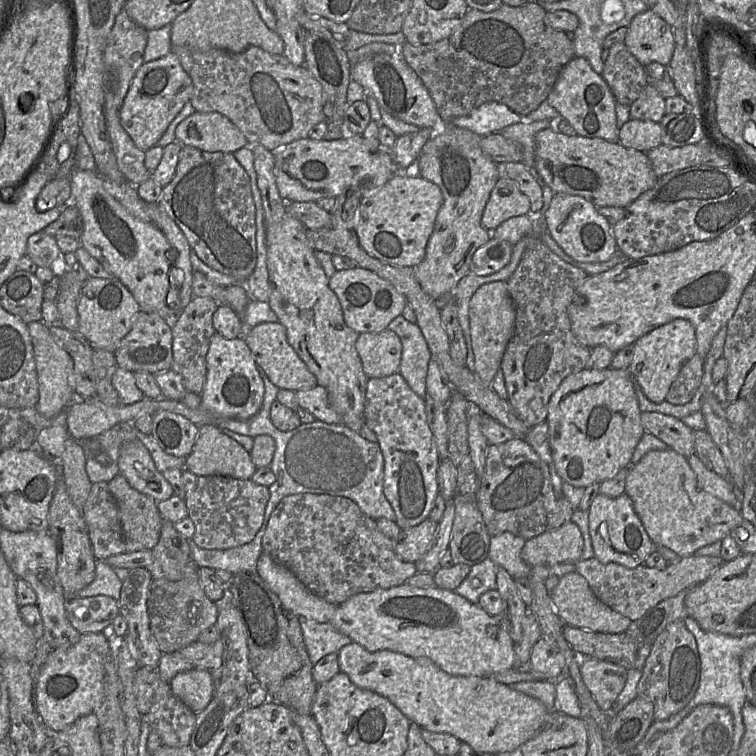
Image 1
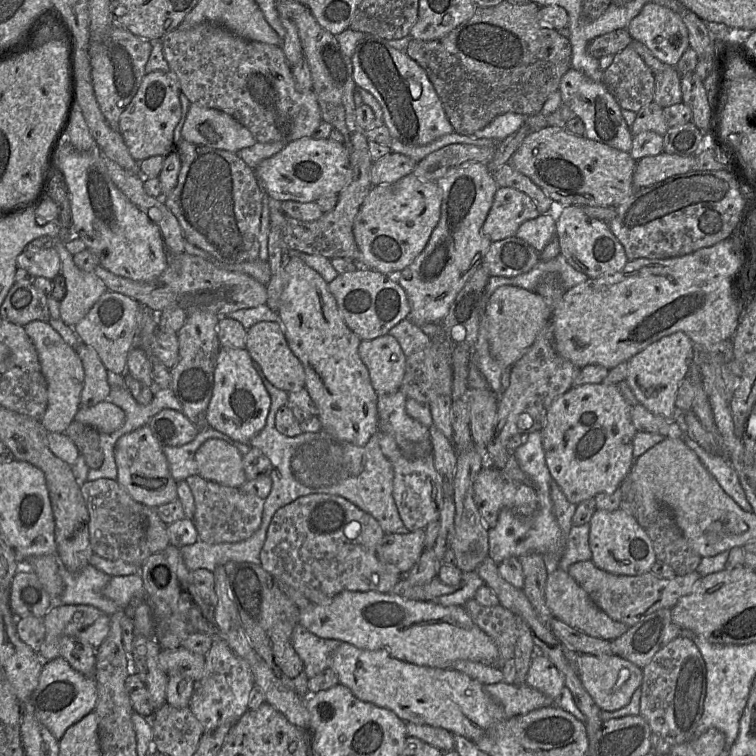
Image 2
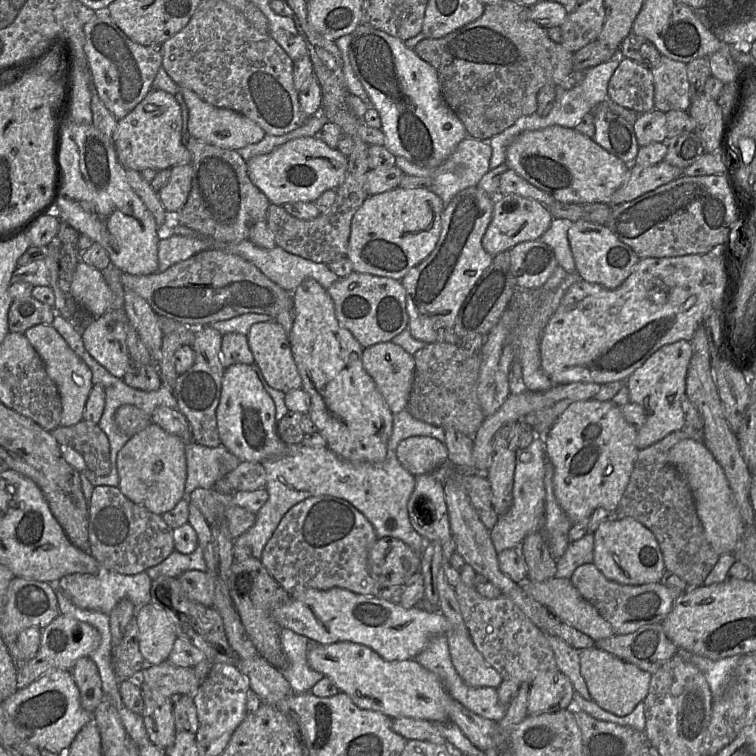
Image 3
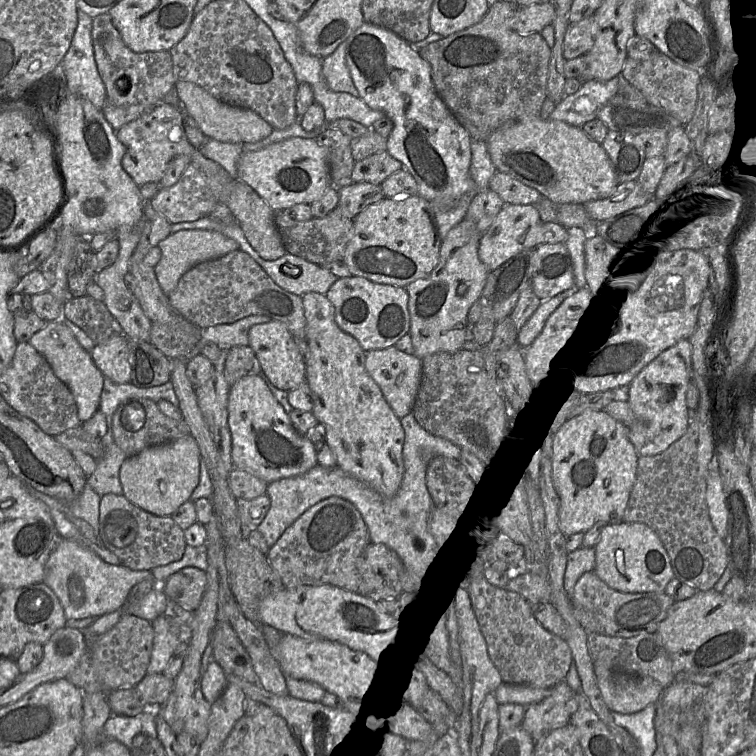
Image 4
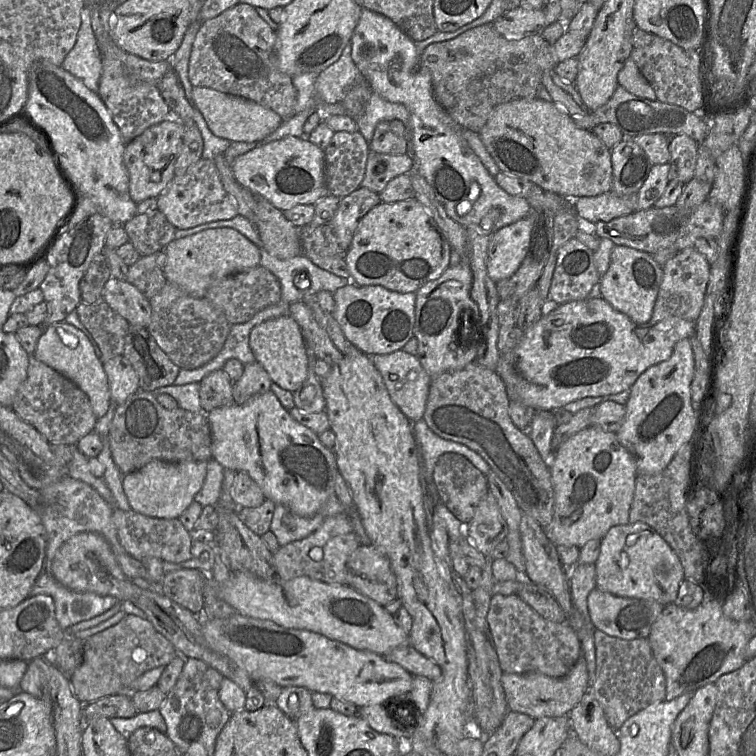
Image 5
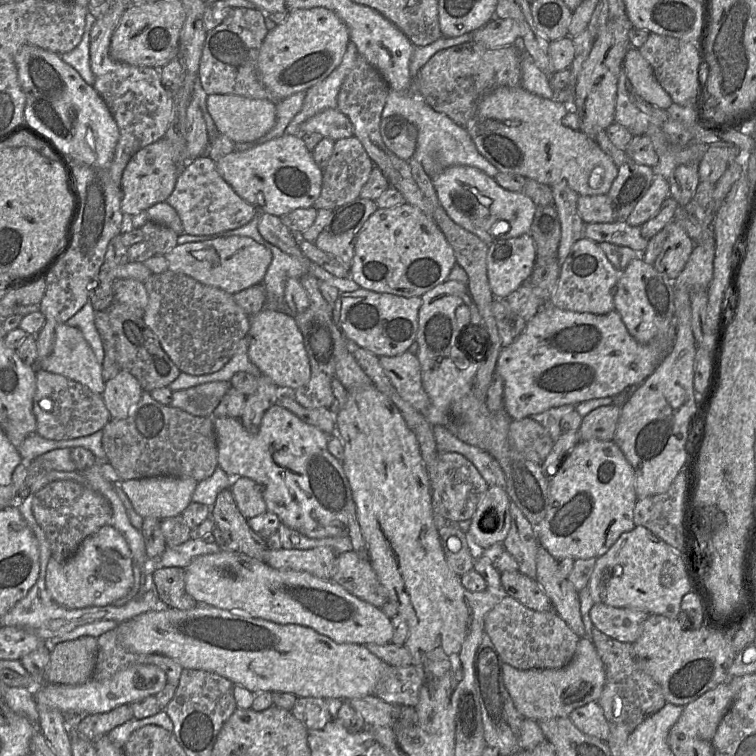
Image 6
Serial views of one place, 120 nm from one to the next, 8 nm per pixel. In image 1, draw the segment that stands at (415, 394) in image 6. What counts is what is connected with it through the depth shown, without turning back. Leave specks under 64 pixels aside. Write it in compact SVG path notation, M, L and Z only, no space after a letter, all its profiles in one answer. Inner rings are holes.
M386 329L379 333L359 334L356 350L368 379L399 372L402 343L393 331Z

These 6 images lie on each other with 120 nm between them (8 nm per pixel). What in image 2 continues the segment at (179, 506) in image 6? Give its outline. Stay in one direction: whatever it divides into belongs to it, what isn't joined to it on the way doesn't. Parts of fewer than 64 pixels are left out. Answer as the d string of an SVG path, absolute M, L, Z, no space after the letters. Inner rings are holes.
M147 425L125 434L114 447L116 481L134 501L154 509L177 499L177 482L170 473L162 448Z

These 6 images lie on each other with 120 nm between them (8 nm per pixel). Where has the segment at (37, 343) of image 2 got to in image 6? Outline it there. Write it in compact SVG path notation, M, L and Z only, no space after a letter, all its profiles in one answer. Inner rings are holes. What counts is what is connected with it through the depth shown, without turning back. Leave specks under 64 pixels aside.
M67 324L55 328L53 351L36 364L36 369L60 374L96 394L101 395L105 389L102 365L97 362L81 331Z

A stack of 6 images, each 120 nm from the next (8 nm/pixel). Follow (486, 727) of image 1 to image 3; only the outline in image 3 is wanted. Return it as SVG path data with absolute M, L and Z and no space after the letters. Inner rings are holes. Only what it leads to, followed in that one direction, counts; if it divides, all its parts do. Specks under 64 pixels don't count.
M353 642L320 644L307 654L311 669L330 678L361 709L380 712L391 719L412 718L433 723L448 721L448 705L455 701L437 675L415 659L386 661L371 648Z

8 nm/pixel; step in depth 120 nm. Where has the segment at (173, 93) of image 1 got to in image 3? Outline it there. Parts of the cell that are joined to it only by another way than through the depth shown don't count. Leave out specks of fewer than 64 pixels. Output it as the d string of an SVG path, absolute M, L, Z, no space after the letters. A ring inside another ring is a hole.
M152 88L146 97L124 118L118 120L113 135L113 143L119 162L124 168L141 172L151 168L157 171L177 165L191 165L192 155L182 143L182 115L180 106L174 95Z

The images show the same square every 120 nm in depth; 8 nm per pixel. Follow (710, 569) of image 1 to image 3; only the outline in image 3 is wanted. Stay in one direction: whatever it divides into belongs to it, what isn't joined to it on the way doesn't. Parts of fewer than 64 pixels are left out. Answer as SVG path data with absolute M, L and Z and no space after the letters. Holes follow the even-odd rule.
M593 562L577 567L571 576L571 582L582 597L611 624L615 635L630 634L643 626L662 623L677 598L685 593L678 589L671 589L661 582L642 585L619 584L606 578Z

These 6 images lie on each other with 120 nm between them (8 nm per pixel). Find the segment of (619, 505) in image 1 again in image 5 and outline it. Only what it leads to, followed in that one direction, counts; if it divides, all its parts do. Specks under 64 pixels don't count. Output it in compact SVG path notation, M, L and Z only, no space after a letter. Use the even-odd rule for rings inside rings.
M643 522L611 527L600 540L600 553L595 563L596 587L620 597L657 601L664 606L675 603L681 582L685 579L683 566L675 551L650 525Z

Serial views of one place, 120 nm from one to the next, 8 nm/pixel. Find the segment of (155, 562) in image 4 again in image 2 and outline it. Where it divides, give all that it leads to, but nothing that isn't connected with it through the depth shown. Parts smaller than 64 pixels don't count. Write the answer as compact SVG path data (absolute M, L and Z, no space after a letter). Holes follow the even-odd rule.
M98 479L80 485L89 513L89 541L93 553L108 560L121 560L141 567L151 555L146 544L144 505L134 501L116 480Z

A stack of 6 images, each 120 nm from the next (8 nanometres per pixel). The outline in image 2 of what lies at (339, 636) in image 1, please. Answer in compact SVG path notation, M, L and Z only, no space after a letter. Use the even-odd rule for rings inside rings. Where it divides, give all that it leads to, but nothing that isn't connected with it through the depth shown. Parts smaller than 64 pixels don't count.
M297 624L291 636L292 646L301 659L308 679L329 667L335 649L344 642L320 638Z

